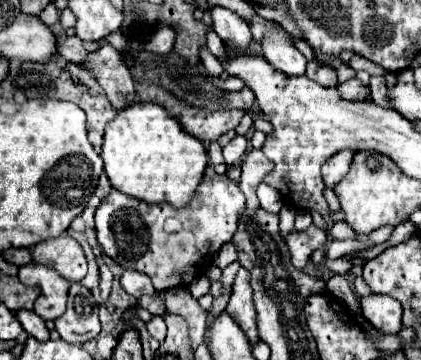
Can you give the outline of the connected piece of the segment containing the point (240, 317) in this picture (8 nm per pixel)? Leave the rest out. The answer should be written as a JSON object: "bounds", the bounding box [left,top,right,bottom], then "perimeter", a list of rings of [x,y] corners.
{"bounds":[227,268,259,344],"perimeter":[[[239,268],[233,284],[233,294],[227,304],[227,312],[231,318],[243,328],[247,340],[255,344],[259,340],[257,336],[257,312],[253,306],[251,286],[249,286],[249,272],[245,268]]]}

